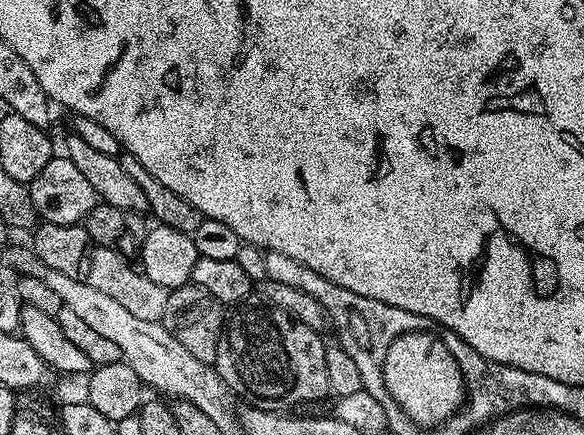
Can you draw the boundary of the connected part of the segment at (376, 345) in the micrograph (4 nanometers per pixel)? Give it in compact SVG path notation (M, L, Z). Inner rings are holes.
M266 251L265 272L268 278L277 280L280 284L289 284L289 288L301 288L301 292L313 296L313 300L317 300L317 304L321 304L321 308L327 313L330 329L332 331L335 329L335 334L339 337L336 338L337 345L345 352L349 352L349 357L354 360L359 369L363 389L368 390L375 398L386 399L387 389L383 387L385 384L383 365L385 356L389 352L389 344L393 344L393 340L397 340L402 334L424 329L428 325L427 318L417 316L417 312L405 312L405 308L393 308L393 304L381 304L381 300L373 300L369 296L357 296L357 292L349 292L349 288L341 288L341 284L333 284L333 280L325 280L325 276L321 276L317 272L313 272L313 268L293 260L293 256L285 256L285 252Z

